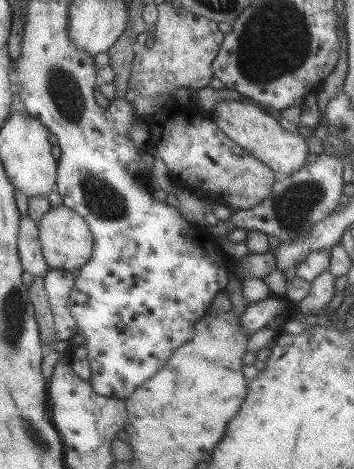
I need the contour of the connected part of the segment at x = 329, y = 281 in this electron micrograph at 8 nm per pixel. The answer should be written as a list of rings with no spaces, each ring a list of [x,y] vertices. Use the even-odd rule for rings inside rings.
[[[328,269],[324,270],[314,281],[311,281],[311,292],[298,305],[306,317],[310,314],[322,314],[323,309],[335,296],[335,275]]]

